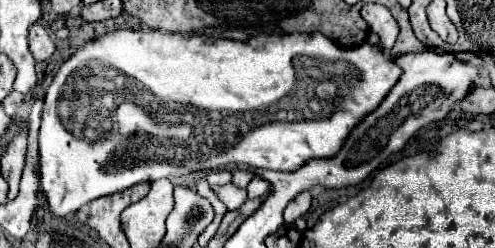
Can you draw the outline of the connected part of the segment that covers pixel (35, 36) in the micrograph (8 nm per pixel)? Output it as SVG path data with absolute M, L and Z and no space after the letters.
M39 22L33 24L29 30L29 48L31 48L31 54L37 62L47 60L55 52L55 44L49 38L49 32Z

